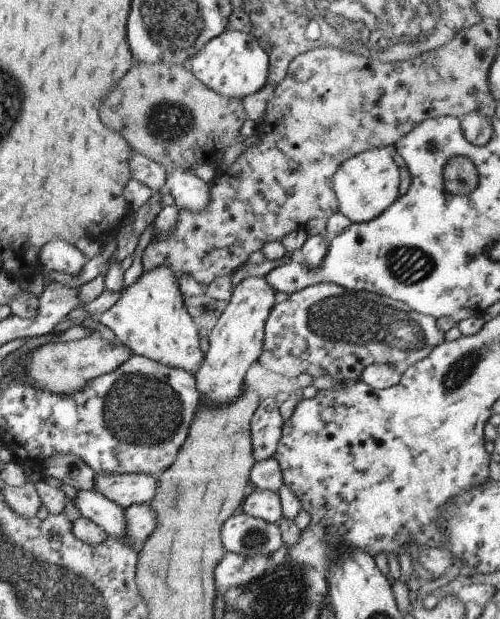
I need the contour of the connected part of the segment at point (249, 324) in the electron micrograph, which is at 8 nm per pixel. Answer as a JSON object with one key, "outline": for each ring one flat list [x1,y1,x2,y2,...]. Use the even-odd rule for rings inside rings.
{"outline":[[248,277,233,288,233,295,229,304,209,336,208,352,206,352,194,374,196,386,201,396,200,404,207,403,214,407,221,407,236,401,245,393,244,377,250,366,258,361,262,354,265,341,265,322,274,306,275,294,275,290,266,282,264,277]]}

